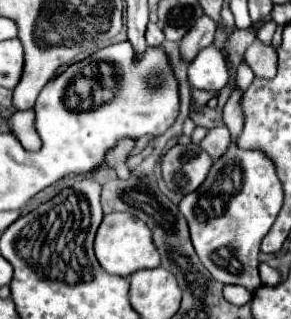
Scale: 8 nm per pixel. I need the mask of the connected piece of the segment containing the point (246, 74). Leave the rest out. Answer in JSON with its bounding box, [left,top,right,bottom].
[237,61,255,91]

